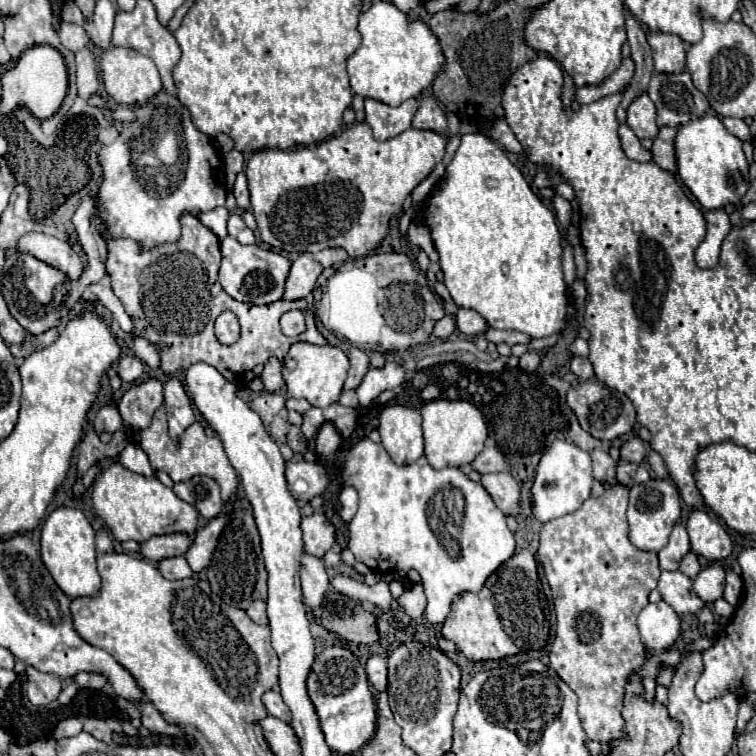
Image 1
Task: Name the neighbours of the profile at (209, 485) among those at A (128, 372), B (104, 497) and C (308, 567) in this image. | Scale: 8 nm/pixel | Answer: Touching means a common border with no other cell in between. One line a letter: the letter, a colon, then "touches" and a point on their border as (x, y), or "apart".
A: apart
B: touches (185, 501)
C: apart

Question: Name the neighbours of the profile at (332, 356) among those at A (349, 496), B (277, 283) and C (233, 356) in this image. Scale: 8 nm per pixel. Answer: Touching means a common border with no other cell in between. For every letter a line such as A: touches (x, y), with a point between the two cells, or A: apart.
A: apart
B: apart
C: touches (303, 341)

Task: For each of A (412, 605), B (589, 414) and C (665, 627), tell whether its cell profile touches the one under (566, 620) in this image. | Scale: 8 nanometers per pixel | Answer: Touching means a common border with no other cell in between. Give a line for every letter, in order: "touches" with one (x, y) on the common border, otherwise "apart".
A: apart
B: apart
C: touches (638, 629)

